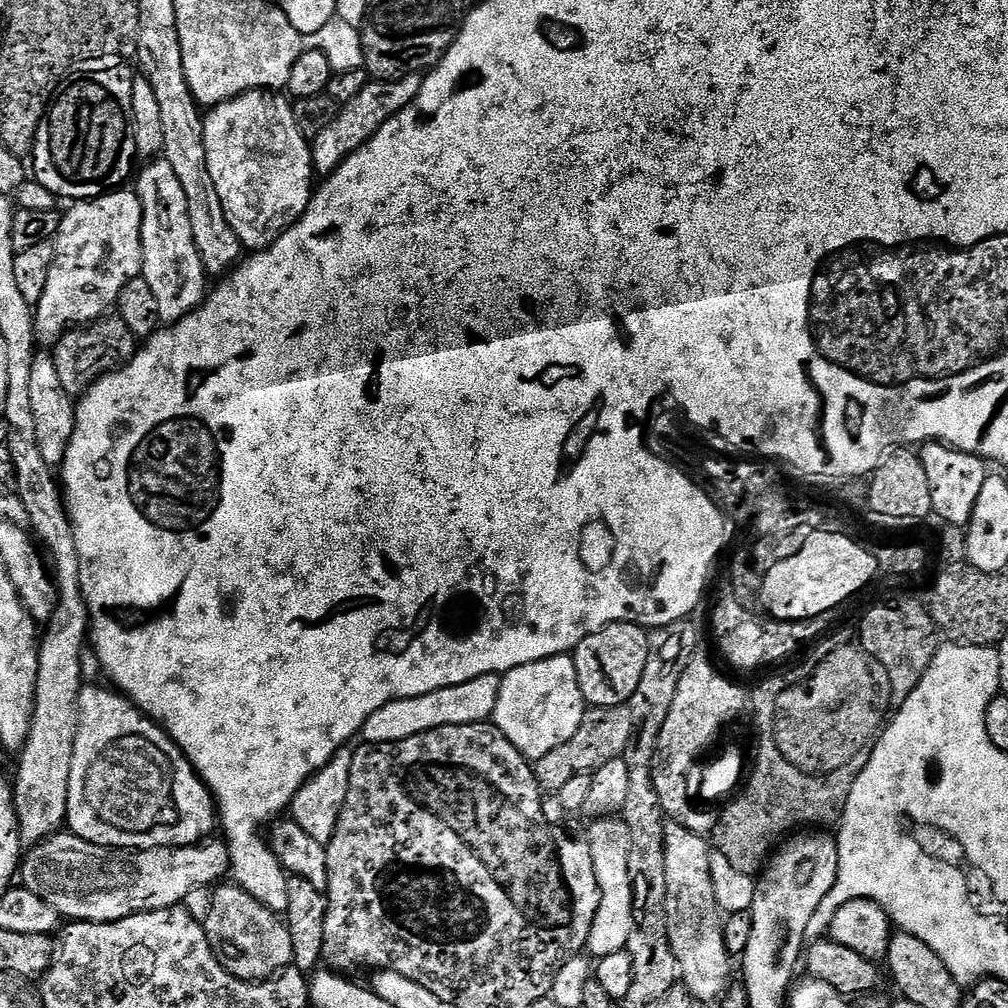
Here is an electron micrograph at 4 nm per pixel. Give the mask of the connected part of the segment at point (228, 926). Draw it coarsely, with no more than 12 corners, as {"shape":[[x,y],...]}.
{"shape":[[220,886],[203,920],[220,965],[263,982],[293,967],[287,923]]}

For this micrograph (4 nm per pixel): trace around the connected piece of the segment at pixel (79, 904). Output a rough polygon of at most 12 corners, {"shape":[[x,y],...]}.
{"shape":[[61,830],[22,884],[72,922],[183,905],[228,846],[107,848]]}

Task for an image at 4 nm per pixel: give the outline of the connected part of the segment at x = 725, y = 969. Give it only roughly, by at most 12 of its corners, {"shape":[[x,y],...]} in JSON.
{"shape":[[665,823],[671,933],[683,983],[719,1001],[734,979],[713,849]]}

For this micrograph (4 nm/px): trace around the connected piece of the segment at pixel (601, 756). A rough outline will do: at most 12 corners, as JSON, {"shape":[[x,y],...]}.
{"shape":[[629,705],[587,709],[574,738],[533,763],[541,791],[622,758]]}

